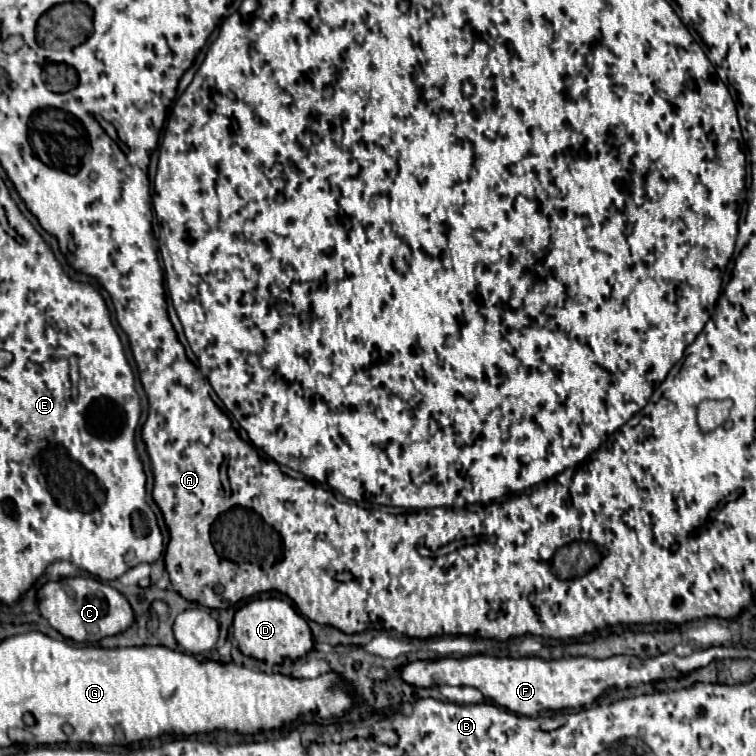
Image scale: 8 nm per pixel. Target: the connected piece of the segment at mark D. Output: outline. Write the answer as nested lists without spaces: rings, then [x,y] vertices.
[[[278,597],[254,599],[244,607],[240,607],[234,615],[232,633],[244,655],[250,655],[254,659],[268,661],[268,663],[294,661],[306,655],[314,645],[306,619],[298,615],[298,611],[286,599],[278,599]]]

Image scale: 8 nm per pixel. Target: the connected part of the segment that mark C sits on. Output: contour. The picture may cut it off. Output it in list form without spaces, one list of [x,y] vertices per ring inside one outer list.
[[[64,577],[60,581],[46,581],[36,593],[40,615],[64,637],[72,641],[100,641],[102,637],[122,633],[132,623],[132,607],[126,597],[94,577]]]

